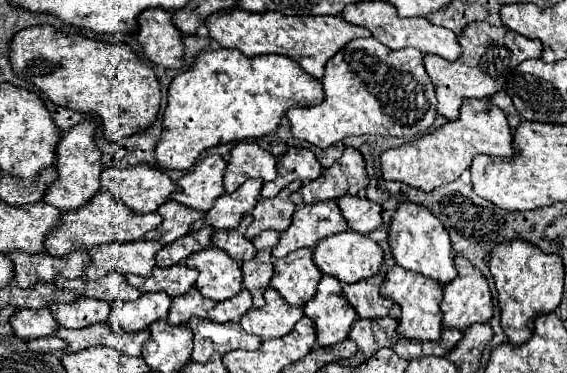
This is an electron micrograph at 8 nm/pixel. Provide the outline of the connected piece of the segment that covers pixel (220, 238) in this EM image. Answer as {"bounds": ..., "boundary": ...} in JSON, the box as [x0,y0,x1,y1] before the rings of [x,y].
{"bounds":[211,214,255,262],"boundary":[[[245,214],[237,228],[233,228],[233,230],[217,230],[213,234],[213,238],[211,238],[213,246],[225,250],[229,256],[233,256],[239,262],[251,260],[255,256],[255,246],[251,244],[251,240],[245,238],[245,228],[249,226],[249,222],[251,222],[251,216]]]}

